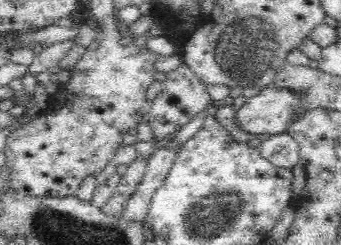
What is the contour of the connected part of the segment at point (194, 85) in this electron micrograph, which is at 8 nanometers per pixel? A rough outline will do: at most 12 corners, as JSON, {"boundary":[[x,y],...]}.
{"boundary":[[182,63],[150,106],[153,140],[177,132],[211,104]]}

